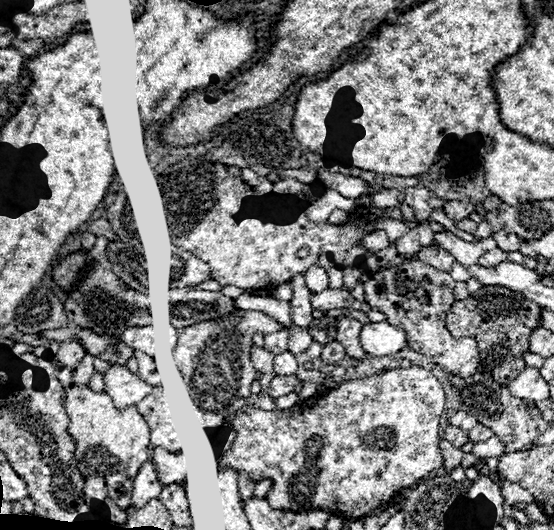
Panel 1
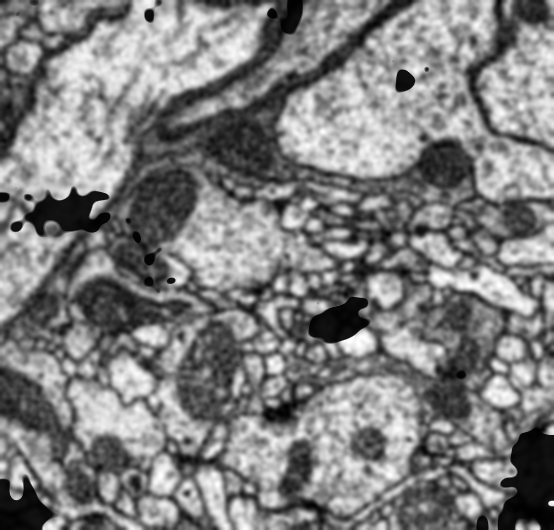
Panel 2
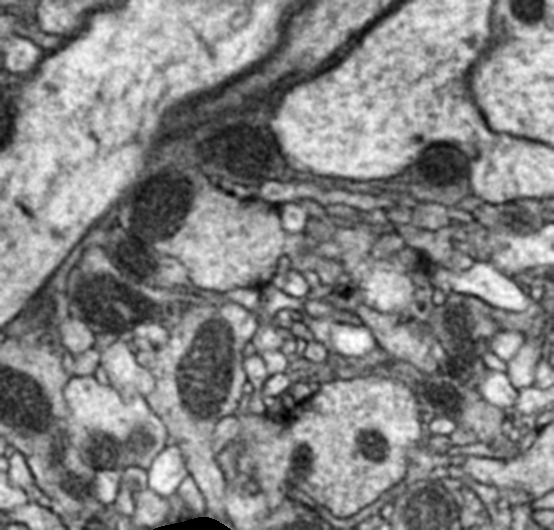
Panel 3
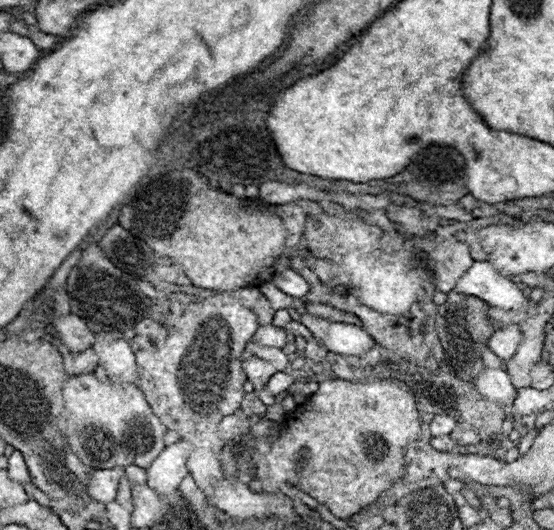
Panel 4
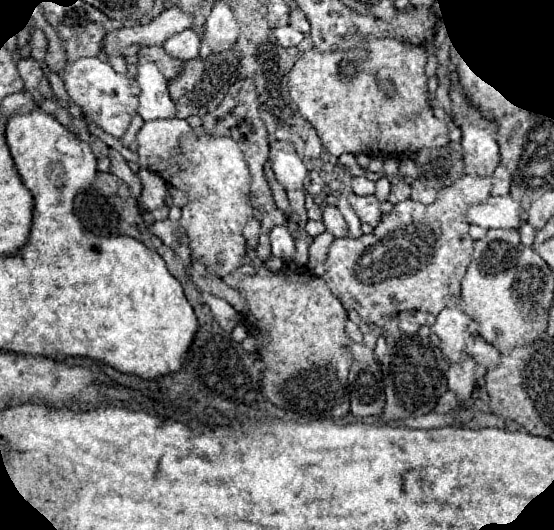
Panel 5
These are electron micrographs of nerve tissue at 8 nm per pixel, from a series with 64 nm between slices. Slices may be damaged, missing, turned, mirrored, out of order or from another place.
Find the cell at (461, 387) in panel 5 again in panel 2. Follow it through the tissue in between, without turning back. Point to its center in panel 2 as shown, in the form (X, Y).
(78, 341)

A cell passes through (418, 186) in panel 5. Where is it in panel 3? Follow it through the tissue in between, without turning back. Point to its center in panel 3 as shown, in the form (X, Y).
(226, 430)

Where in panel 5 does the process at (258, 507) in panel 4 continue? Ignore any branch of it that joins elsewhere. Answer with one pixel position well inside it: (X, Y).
(482, 154)

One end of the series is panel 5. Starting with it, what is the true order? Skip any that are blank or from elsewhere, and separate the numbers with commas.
5, 4, 3, 2, 1

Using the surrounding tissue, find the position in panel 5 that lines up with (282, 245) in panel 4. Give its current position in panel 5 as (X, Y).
(259, 274)

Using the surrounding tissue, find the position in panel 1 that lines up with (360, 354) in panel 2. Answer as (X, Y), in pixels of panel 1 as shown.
(380, 349)

